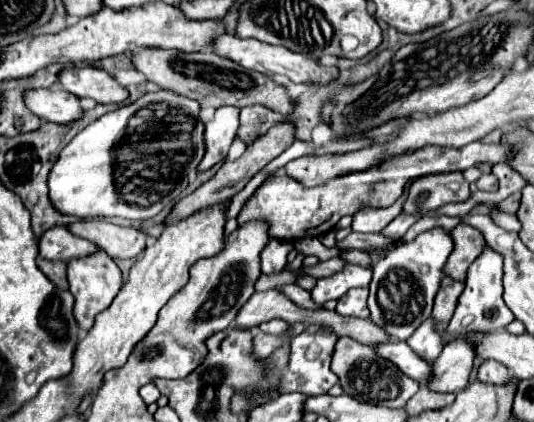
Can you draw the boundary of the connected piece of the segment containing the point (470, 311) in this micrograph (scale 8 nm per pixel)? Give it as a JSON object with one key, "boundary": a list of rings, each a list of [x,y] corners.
{"boundary":[[[485,247],[485,253],[479,255],[475,263],[471,263],[465,281],[465,291],[459,297],[455,315],[449,321],[447,329],[451,329],[451,333],[469,333],[469,331],[491,333],[505,329],[515,319],[515,315],[511,313],[511,309],[507,309],[507,305],[503,305],[501,293],[503,293],[503,257],[491,253],[491,249]]]}

